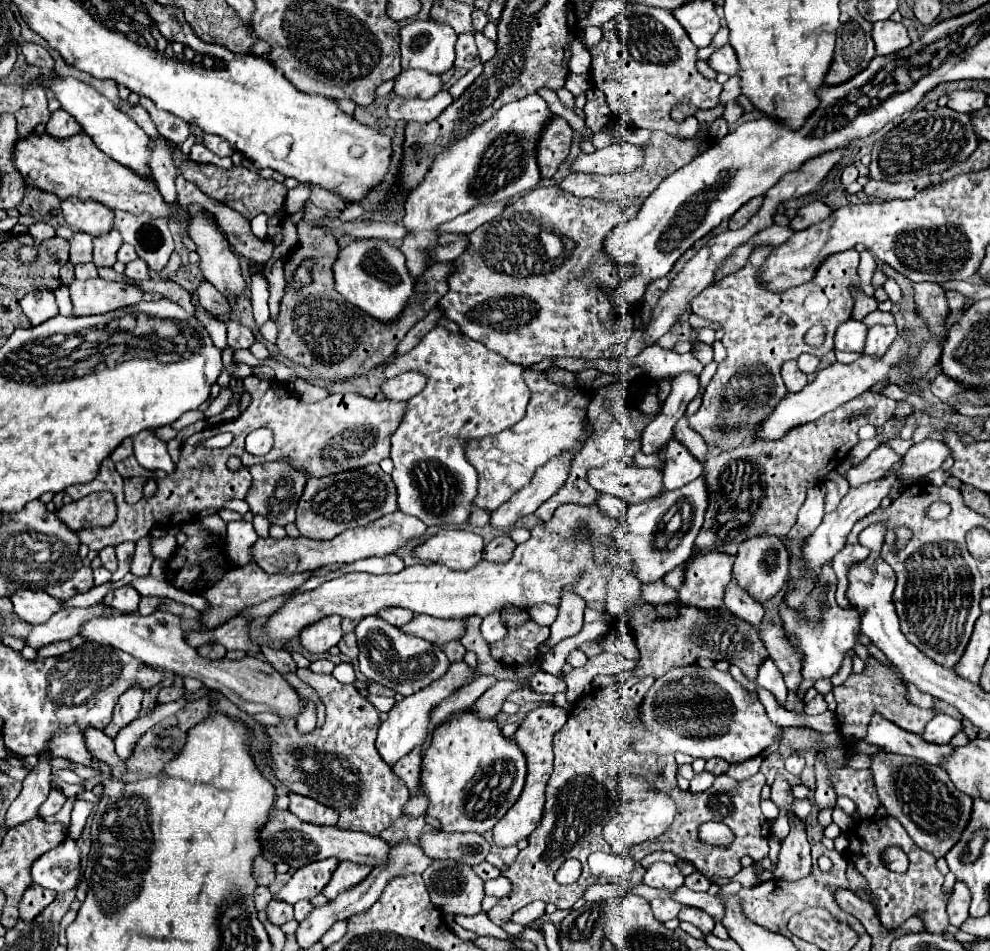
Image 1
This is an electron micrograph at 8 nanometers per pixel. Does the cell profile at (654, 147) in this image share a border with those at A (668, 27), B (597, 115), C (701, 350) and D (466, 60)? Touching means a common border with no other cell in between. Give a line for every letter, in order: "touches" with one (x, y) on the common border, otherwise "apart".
A: touches (674, 136)
B: apart
C: apart
D: apart

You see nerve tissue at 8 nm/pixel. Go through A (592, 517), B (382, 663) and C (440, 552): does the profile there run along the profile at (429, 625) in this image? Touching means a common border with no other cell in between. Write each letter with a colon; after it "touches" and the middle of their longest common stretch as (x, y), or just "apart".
A: touches (437, 617)
B: touches (417, 636)
C: apart

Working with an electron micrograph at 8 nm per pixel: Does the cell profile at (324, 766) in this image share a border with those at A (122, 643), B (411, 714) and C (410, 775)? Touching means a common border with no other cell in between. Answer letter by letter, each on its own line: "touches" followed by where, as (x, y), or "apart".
A: touches (288, 716)
B: touches (376, 747)
C: touches (400, 778)

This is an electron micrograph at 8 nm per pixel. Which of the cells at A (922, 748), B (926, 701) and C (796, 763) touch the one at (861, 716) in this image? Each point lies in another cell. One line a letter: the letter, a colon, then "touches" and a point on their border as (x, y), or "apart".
A: touches (890, 722)
B: touches (911, 702)
C: apart

